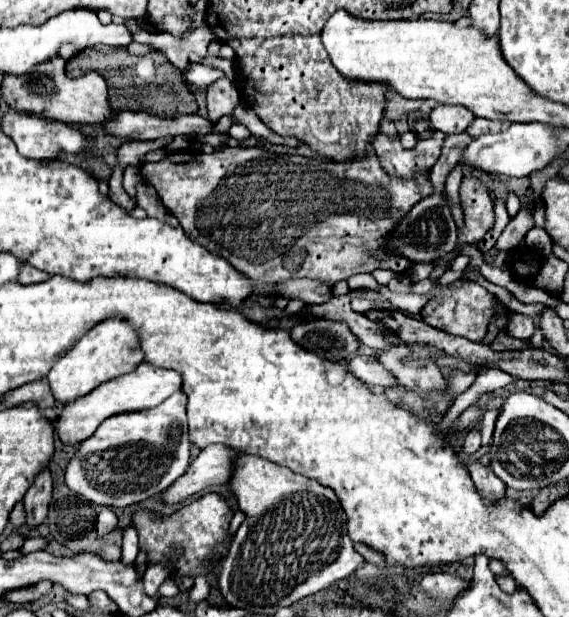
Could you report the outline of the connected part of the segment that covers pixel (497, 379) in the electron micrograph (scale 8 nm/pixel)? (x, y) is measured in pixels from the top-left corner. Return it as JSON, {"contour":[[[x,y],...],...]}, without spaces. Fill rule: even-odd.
{"contour":[[[481,368],[477,380],[471,384],[468,390],[455,399],[451,410],[448,410],[445,418],[439,424],[435,424],[435,426],[439,428],[441,434],[447,434],[447,428],[455,425],[458,417],[467,406],[477,402],[479,397],[485,394],[485,392],[499,390],[499,388],[511,384],[511,382],[513,382],[513,376],[507,374],[507,372],[501,372],[501,370],[495,370],[495,368]]]}

